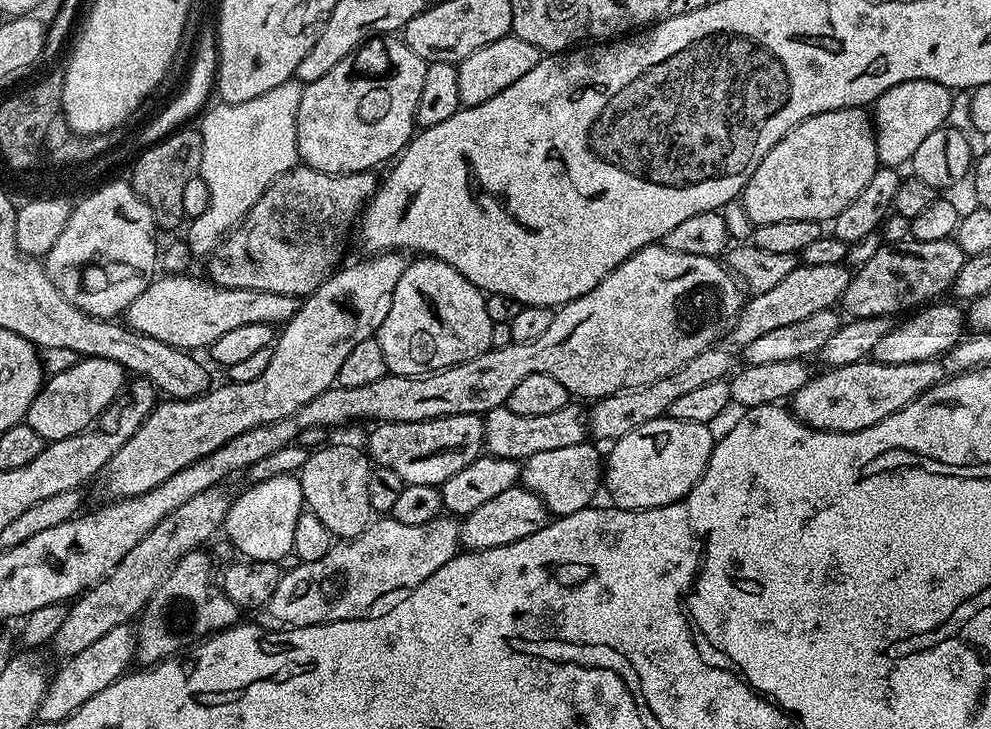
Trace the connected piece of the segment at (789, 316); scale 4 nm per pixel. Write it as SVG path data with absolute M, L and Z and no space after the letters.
M801 263L778 286L773 286L766 290L766 294L758 294L745 299L744 307L740 309L735 324L730 329L731 343L736 346L743 346L754 342L754 338L759 338L761 334L768 333L782 326L791 326L802 318L807 318L810 314L818 314L818 310L836 308L840 303L842 294L846 286L852 281L852 272L844 264L834 266L810 266Z

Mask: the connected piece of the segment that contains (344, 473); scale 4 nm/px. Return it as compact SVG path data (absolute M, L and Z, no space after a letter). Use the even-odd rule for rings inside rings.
M327 443L315 449L306 463L298 473L298 479L302 486L303 496L307 509L320 518L330 534L340 540L352 539L365 531L371 524L373 510L370 506L370 498L367 493L369 481L369 470L372 467L368 454L352 444L331 444Z

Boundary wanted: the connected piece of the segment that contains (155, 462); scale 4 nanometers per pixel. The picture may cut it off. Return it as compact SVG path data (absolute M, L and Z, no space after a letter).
M400 250L377 252L364 259L368 260L360 260L357 264L345 263L324 280L318 290L303 297L294 318L290 318L290 322L283 325L281 332L284 333L275 337L270 348L272 357L266 370L262 370L262 374L254 378L254 382L224 382L221 388L213 387L189 400L168 398L157 403L146 422L142 422L142 426L134 430L130 442L126 442L126 446L122 446L122 450L118 450L118 454L114 454L114 458L110 458L110 462L104 467L102 481L104 480L104 488L109 492L109 497L137 496L146 490L154 490L154 486L166 482L170 474L186 470L186 466L206 458L214 450L230 442L230 438L238 438L238 434L246 430L275 420L283 420L285 416L293 416L299 408L306 406L306 402L318 398L318 394L333 387L342 361L350 355L350 350L354 350L358 342L373 339L382 322L386 322L386 314L390 314L390 302L394 298L394 286L398 286L398 278L402 278L410 263L409 257Z

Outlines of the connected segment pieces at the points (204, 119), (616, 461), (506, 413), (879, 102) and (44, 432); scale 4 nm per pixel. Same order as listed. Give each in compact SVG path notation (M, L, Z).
M293 78L282 82L282 86L274 86L274 90L266 90L266 94L258 94L258 98L250 98L250 102L226 104L216 102L199 117L198 127L202 134L202 162L198 175L206 182L209 191L208 208L187 225L186 243L193 257L207 258L220 245L220 241L244 221L244 215L262 198L262 194L282 174L297 167L300 160L298 150L298 105L302 103L304 85Z
M661 418L630 430L621 440L615 441L606 452L606 467L602 484L612 495L611 503L618 508L661 508L683 498L700 481L714 443L713 429L706 424L678 422Z
M570 402L554 414L514 414L508 407L495 408L484 416L484 448L487 455L526 461L542 450L558 450L565 446L578 446L589 439L585 409Z
M933 80L902 82L898 86L894 86L890 90L883 92L874 102L874 109L876 108L876 116L874 112L874 131L876 134L877 161L885 168L899 169L901 167L900 164L907 165L912 159L914 150L918 150L920 143L929 134L934 134L934 130L947 125L953 95L953 89L942 86Z
M85 356L76 365L45 379L40 393L30 402L26 422L45 442L70 438L95 424L126 388L126 373L118 362Z

